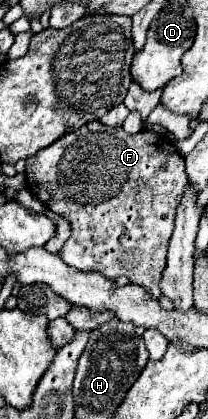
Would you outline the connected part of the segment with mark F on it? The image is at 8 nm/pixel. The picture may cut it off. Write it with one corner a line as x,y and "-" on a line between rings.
89,122
81,130
65,134
47,150
39,150
39,154
27,158
25,178
25,188
49,210
65,216
71,224
73,234
59,252
65,264
79,270
99,270
111,280
127,276
131,284
145,288
151,298
161,298
159,282
165,270
167,244
173,234
175,208
179,204
179,194
183,194
183,186
187,184
185,160
167,136
159,136
149,130
127,134
123,128

